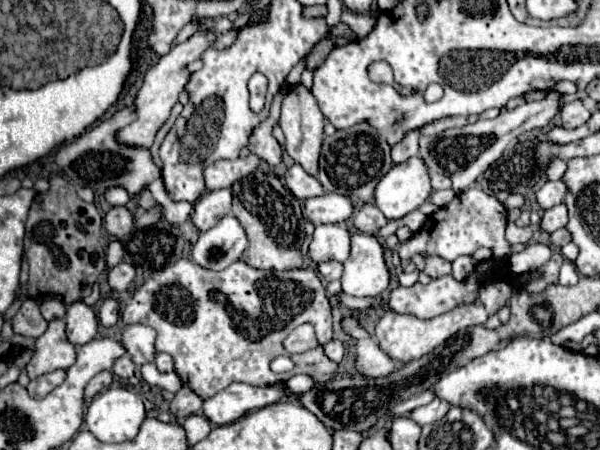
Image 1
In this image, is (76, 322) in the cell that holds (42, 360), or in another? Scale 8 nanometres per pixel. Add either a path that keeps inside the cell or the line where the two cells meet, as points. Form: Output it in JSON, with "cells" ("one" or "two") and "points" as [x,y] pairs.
{"cells":"two","points":[[64,319],[66,323],[65,331],[67,339],[73,345],[76,346]]}

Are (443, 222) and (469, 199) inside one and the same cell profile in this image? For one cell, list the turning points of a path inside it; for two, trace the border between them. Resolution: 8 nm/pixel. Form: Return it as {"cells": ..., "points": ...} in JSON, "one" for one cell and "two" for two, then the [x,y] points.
{"cells":"one","points":[[456,226]]}

